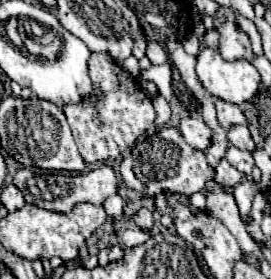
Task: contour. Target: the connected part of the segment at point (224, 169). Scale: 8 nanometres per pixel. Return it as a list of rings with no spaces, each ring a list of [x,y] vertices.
[[[223,158],[215,168],[215,182],[221,186],[237,186],[241,182],[241,172]]]

